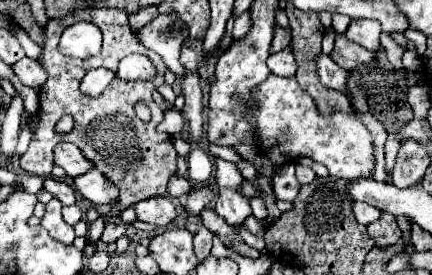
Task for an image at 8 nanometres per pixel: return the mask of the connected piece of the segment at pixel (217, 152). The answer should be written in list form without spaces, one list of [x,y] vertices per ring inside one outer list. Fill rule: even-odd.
[[[210,145],[209,152],[212,154],[213,157],[220,157],[226,161],[230,161],[233,163],[237,163],[238,161],[241,161],[242,158],[236,151],[234,151],[234,148],[232,147],[226,147],[226,146],[218,146],[218,145]]]

